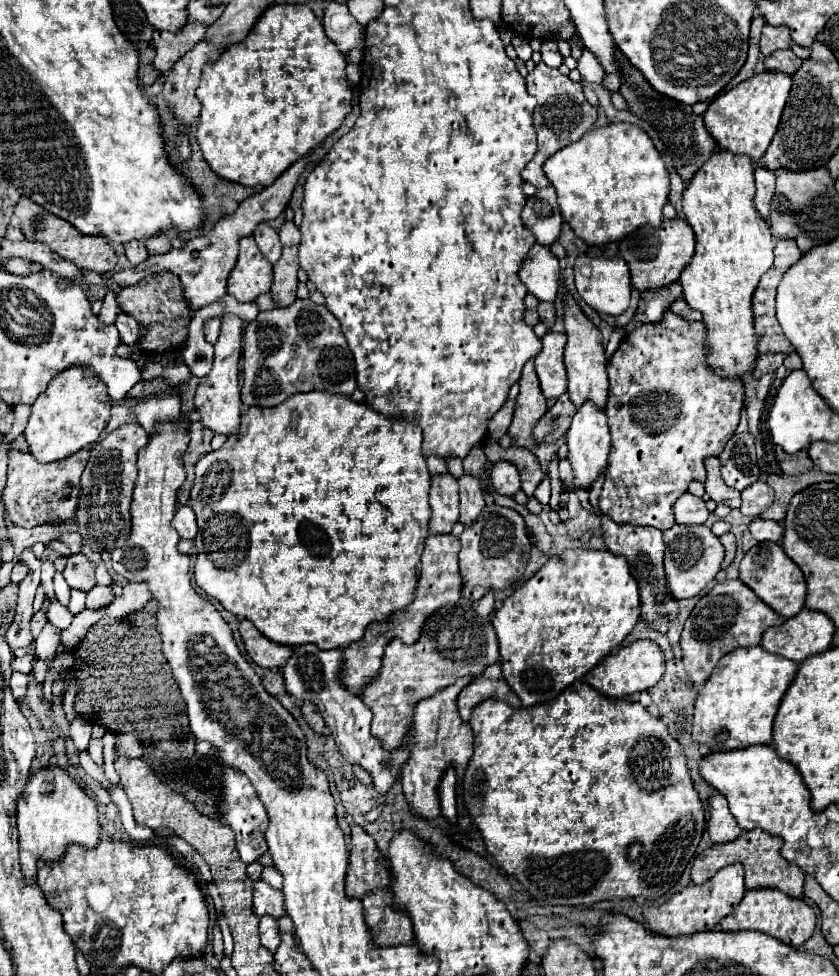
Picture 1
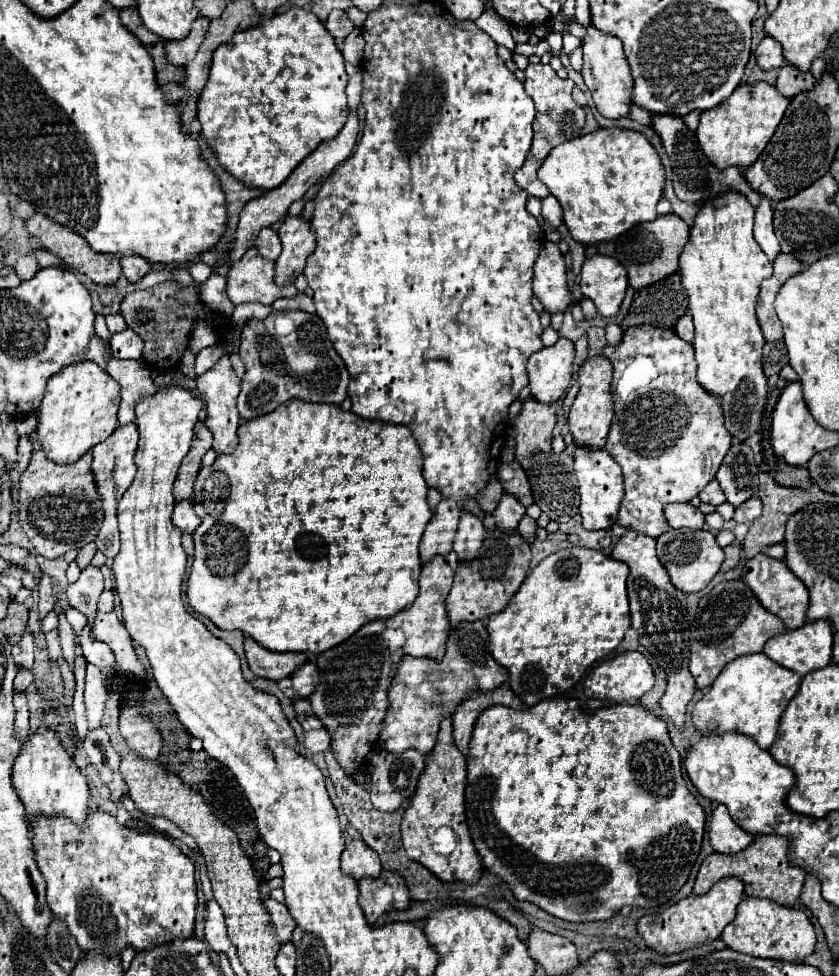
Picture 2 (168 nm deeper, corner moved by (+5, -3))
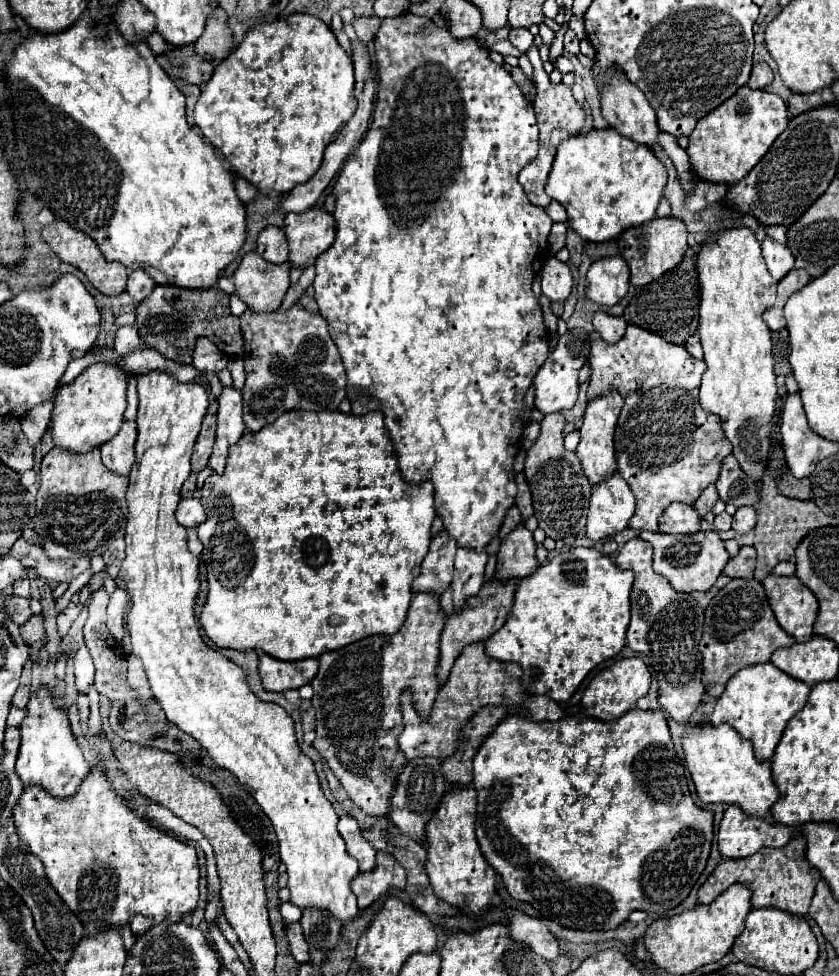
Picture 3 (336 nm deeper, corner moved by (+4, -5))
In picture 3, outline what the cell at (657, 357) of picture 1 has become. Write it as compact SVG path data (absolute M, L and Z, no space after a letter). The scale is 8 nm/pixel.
M628 325L626 335L624 335L618 343L614 343L614 345L602 341L600 337L592 339L590 367L594 369L594 371L592 371L590 385L596 385L598 391L612 391L612 389L616 389L616 391L620 391L620 395L624 397L624 407L622 407L622 413L620 413L620 417L618 417L618 427L616 427L614 445L616 445L618 473L624 477L624 481L628 483L628 487L630 487L632 493L636 495L636 513L634 513L634 517L630 519L630 527L632 527L632 529L638 529L638 531L654 531L654 533L656 533L656 531L658 531L658 519L660 519L664 507L668 507L668 505L674 503L674 501L694 505L694 501L700 497L700 493L702 493L708 485L716 483L718 473L720 473L720 463L722 463L722 459L724 459L726 455L732 453L732 445L730 445L730 441L724 437L724 433L722 433L722 429L720 429L720 419L716 419L716 415L712 415L712 413L706 413L706 411L700 407L700 403L698 403L700 379L702 379L702 375L704 375L704 371L706 371L706 363L694 359L682 345L672 345L672 343L660 339L660 335L656 335L656 333L650 333L650 331L646 331L646 329L642 329L642 327L636 327L636 325Z

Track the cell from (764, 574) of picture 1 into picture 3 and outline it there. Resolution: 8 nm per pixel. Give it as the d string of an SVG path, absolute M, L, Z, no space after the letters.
M768 575L762 581L772 611L784 631L798 643L812 639L812 625L818 615L818 599L796 577Z

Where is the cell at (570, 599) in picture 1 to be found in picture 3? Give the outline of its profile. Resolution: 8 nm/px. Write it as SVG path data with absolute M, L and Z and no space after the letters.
M572 547L556 555L536 573L522 579L516 587L514 605L506 623L486 641L486 655L506 663L520 663L524 669L522 685L530 695L548 695L556 703L568 701L582 679L602 661L618 655L626 643L626 629L630 621L630 589L634 573L622 571L616 563L588 547Z

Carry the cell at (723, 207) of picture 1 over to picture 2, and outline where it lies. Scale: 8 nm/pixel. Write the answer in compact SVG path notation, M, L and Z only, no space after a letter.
M725 191L701 205L679 261L679 273L695 323L697 381L723 399L727 431L745 441L759 429L767 399L767 379L761 369L765 339L755 317L755 301L761 281L773 273L771 261L753 237L753 207L745 195Z

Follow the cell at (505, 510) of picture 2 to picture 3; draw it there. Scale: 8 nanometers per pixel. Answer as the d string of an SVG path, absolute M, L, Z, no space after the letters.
M520 525L504 541L498 553L496 579L506 583L510 579L530 577L540 563L536 561L536 541L532 533Z

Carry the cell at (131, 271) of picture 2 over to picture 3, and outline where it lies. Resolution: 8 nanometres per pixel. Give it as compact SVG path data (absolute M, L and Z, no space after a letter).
M140 269L140 271L130 271L126 291L130 293L130 297L132 297L136 303L144 301L144 299L154 291L154 287L156 287L154 279L152 279L144 269Z

